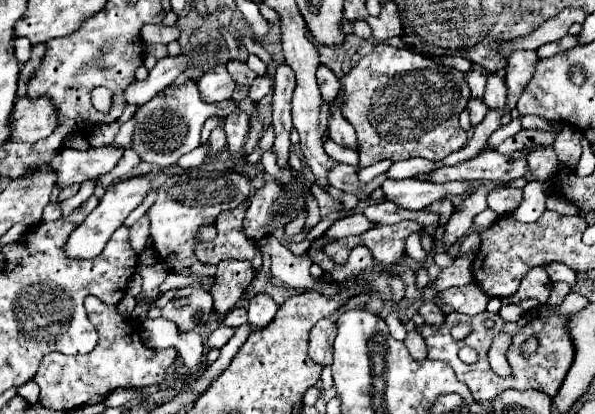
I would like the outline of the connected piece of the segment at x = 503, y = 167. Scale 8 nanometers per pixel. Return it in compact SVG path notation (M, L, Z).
M485 149L477 157L457 163L453 167L439 167L427 175L427 181L431 183L451 183L451 181L483 181L483 179L493 179L493 181L511 181L519 179L527 173L527 153L511 153L511 155L501 155L497 151Z

